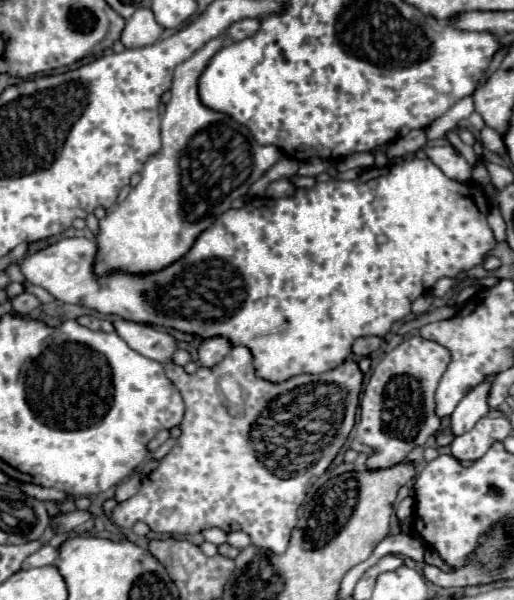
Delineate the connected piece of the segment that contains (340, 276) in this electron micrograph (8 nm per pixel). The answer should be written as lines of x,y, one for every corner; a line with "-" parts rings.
430,158
424,160
406,160
402,166
384,166
384,168
372,168
368,174
356,178
356,182
346,180
328,180
328,182
316,182
312,188
300,188
294,198
254,198
244,208
228,210
210,226
210,230
204,230
196,240
194,246
170,266
156,270
154,274
122,274
122,272
110,272
110,274
94,274
94,258
98,252
98,244
88,238
62,238
56,244
28,256
20,270
26,276
30,284
46,288
56,300
62,300
66,304
80,304
86,308
92,308
102,314
120,316
124,320
136,322
136,324
154,324
162,328
174,328
180,332
188,332
198,338
214,338
214,334
226,334
230,338
232,346
246,346
254,356
254,368
256,374
268,382
286,382
298,374
322,374
326,370
334,370
334,366
340,366
350,354
352,344
358,336
386,336
394,322
402,320
410,314
412,302
430,292
432,286
438,282
438,278
450,276
456,278
462,272
472,270
480,262
484,262
486,254
496,246
494,234
486,222
486,206
482,206
474,200
474,188
470,184
454,182
452,178
446,178

